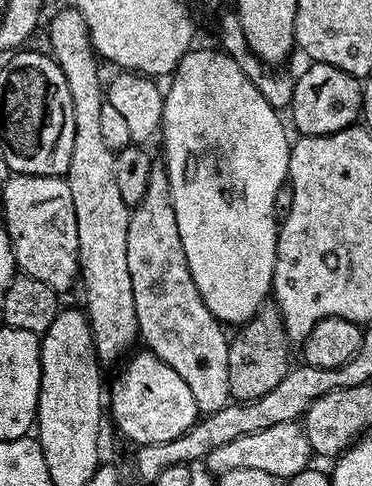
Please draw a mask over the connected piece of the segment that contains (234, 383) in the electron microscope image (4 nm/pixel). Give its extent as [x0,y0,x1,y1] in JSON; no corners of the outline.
[228,302,292,402]

